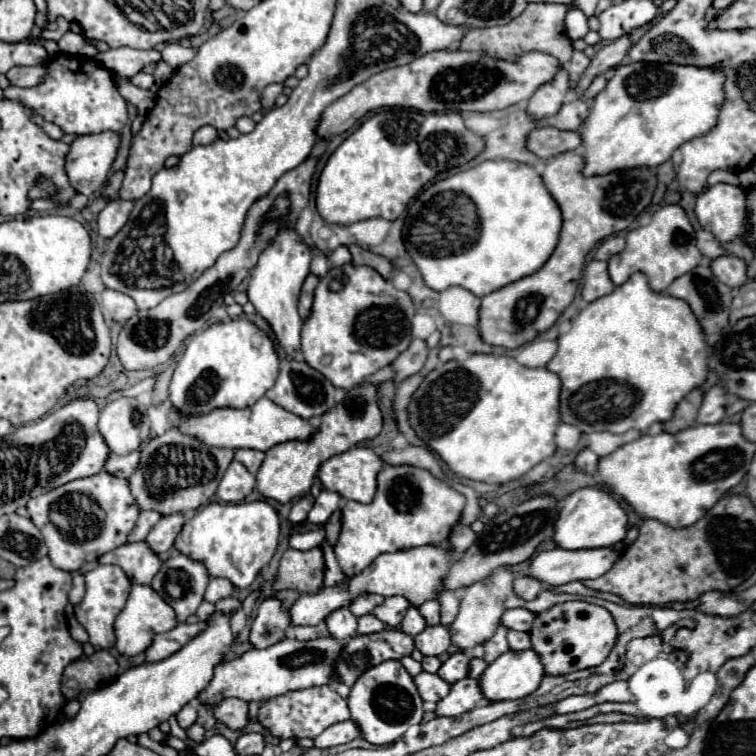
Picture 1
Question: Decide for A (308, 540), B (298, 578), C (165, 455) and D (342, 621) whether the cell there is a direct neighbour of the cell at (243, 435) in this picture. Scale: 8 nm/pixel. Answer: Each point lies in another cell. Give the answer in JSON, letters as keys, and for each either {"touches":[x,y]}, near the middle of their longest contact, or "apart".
{"A":"apart","B":"apart","C":{"touches":[203,441]},"D":"apart"}

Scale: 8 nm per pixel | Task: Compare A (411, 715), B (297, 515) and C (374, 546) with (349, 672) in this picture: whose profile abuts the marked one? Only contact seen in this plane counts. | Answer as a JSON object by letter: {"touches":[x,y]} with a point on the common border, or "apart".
{"A":{"touches":[372,667]},"B":"apart","C":"apart"}

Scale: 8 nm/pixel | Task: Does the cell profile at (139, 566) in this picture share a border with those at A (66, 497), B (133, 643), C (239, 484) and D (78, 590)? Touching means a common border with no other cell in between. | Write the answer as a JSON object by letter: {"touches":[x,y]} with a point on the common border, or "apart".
{"A":{"touches":[110,550]},"B":{"touches":[141,584]},"C":"apart","D":"apart"}

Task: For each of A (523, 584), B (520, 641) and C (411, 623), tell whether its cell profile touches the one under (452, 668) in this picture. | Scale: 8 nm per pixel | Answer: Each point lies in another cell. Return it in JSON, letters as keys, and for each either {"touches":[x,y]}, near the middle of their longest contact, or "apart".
{"A":"apart","B":"apart","C":"apart"}

